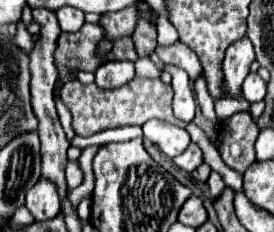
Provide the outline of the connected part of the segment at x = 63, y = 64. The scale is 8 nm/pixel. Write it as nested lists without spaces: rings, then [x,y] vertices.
[[[85,23],[83,29],[79,29],[79,33],[59,35],[57,49],[55,49],[55,65],[61,81],[59,85],[77,79],[75,71],[95,73],[95,69],[103,63],[95,55],[95,47],[101,37],[103,37],[103,29],[93,23]]]

